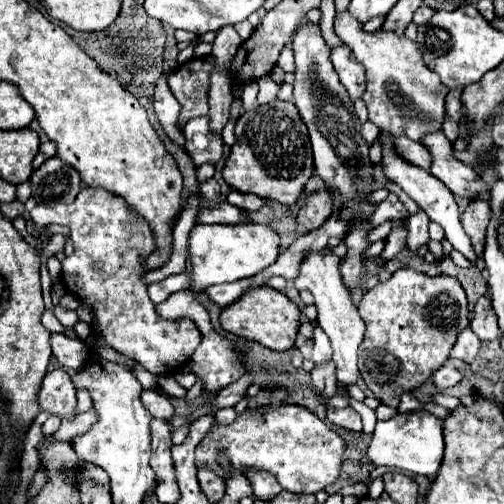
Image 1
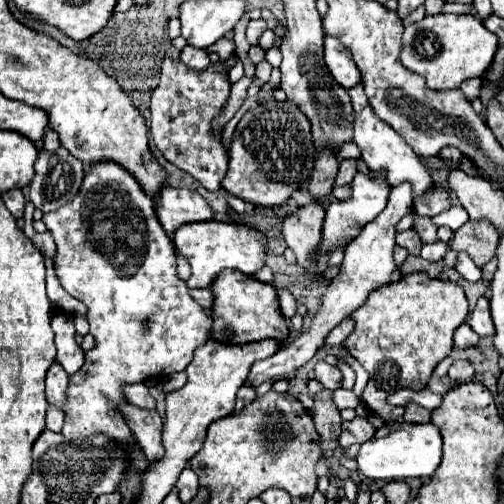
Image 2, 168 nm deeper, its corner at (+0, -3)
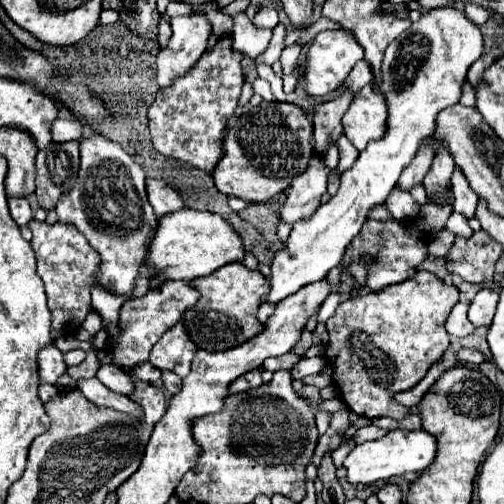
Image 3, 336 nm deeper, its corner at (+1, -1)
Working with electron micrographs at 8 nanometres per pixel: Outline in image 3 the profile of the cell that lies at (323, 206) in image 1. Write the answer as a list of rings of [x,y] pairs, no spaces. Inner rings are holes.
[[[342,89],[342,93],[332,101],[322,101],[316,107],[314,117],[314,151],[326,153],[328,145],[338,139],[342,133],[342,115],[350,107],[352,91]]]

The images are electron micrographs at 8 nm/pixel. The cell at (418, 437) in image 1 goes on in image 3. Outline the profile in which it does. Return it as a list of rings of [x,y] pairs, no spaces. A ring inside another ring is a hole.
[[[394,429],[388,435],[376,439],[376,441],[366,441],[362,445],[356,445],[352,453],[344,459],[342,467],[346,469],[346,481],[352,485],[372,485],[380,479],[390,479],[394,475],[402,475],[408,471],[422,473],[436,455],[436,439],[428,435],[426,431],[402,431]]]

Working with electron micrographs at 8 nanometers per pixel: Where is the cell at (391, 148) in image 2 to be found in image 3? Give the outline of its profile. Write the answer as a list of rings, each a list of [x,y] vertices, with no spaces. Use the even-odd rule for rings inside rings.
[[[374,81],[354,95],[348,111],[342,117],[342,125],[344,135],[358,151],[364,151],[370,139],[380,139],[384,135],[386,103],[382,93],[374,91]]]

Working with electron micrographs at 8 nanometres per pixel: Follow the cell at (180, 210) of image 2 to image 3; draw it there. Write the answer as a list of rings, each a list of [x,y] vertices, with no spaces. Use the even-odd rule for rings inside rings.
[[[148,179],[146,193],[148,193],[150,205],[154,207],[156,217],[162,217],[166,213],[172,213],[172,211],[178,211],[184,207],[182,197],[172,187],[162,183],[162,179]]]

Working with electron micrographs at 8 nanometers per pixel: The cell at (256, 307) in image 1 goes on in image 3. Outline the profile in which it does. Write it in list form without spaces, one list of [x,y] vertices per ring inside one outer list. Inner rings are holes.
[[[228,263],[206,277],[194,279],[190,285],[200,293],[200,299],[182,315],[182,321],[198,349],[226,351],[246,343],[264,329],[258,323],[256,313],[262,299],[266,297],[266,291],[270,291],[270,283],[260,271],[252,271],[242,263]]]

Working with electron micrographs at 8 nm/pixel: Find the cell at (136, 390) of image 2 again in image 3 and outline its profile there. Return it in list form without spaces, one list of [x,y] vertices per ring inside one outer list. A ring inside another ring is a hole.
[[[100,365],[96,377],[112,391],[122,393],[122,395],[130,395],[130,391],[134,391],[134,385],[130,383],[130,377],[116,365]]]

